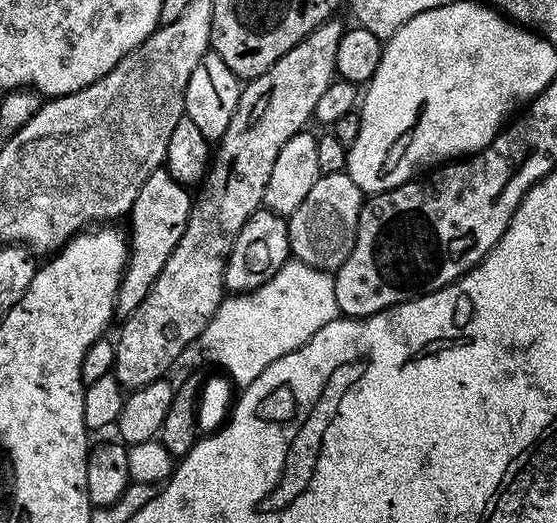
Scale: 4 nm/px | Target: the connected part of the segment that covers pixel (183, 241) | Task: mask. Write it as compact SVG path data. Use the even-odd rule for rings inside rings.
M338 18L323 22L316 30L312 30L284 58L277 60L264 74L249 81L239 91L236 114L232 114L232 122L228 122L228 130L224 130L222 139L217 141L216 151L212 156L205 179L202 180L196 195L193 197L188 214L188 222L184 226L184 234L180 234L180 242L176 242L176 250L168 254L168 262L164 262L164 270L160 270L160 278L148 290L148 298L132 310L132 314L121 321L122 329L116 335L116 358L114 359L113 376L123 389L133 390L148 386L149 383L163 379L166 371L182 356L182 351L199 339L208 322L221 306L226 290L226 263L230 257L232 246L236 242L236 234L240 234L240 226L248 222L248 218L258 208L263 207L264 190L268 186L268 177L272 174L272 166L276 162L276 154L284 150L284 142L311 123L316 104L324 95L324 90L336 80L336 50L340 47L340 38L344 24Z

